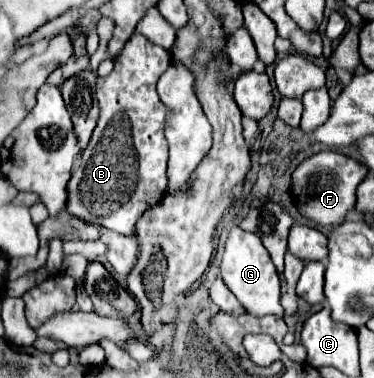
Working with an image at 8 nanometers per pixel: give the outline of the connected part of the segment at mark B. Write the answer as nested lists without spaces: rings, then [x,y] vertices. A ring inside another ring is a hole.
[[[133,33],[121,55],[115,59],[115,69],[111,75],[97,79],[97,99],[101,107],[99,121],[67,185],[69,199],[65,209],[73,217],[89,221],[97,229],[103,227],[121,235],[135,235],[135,223],[141,219],[141,215],[163,199],[167,191],[167,141],[163,135],[165,107],[159,101],[155,87],[159,77],[171,65],[172,59],[172,54],[167,53],[163,47],[151,43],[141,33]]]

